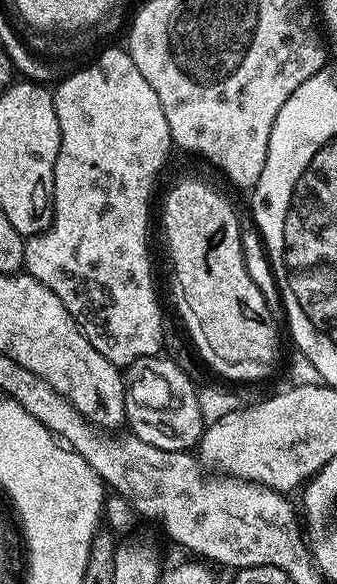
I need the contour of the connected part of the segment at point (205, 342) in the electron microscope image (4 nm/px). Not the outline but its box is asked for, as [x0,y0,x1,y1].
[162,181,278,381]

